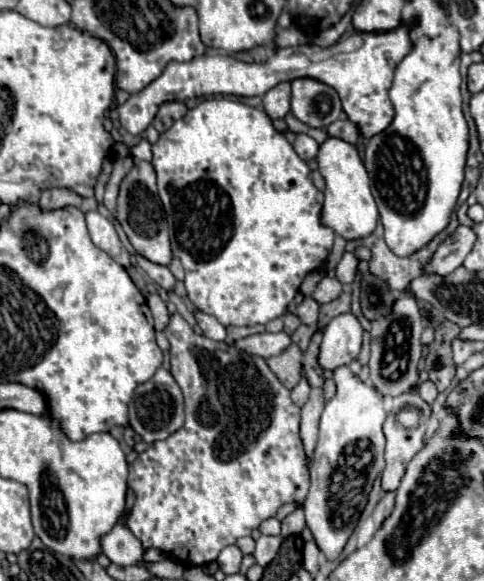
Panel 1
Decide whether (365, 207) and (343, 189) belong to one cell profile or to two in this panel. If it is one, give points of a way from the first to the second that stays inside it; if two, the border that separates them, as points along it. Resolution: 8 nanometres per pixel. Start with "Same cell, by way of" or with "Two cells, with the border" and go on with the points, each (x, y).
Same cell, by way of (354, 199)

